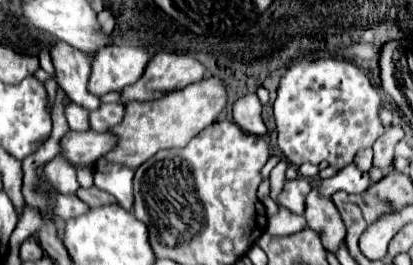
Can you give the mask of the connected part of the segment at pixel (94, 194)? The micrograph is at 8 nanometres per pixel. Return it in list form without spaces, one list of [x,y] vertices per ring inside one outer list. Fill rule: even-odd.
[[[92,186],[92,188],[80,188],[78,192],[76,192],[76,196],[84,202],[84,204],[88,204],[90,208],[94,208],[94,206],[104,206],[104,204],[114,204],[116,200],[112,200],[112,196],[108,196],[104,190],[98,190],[96,186]]]

